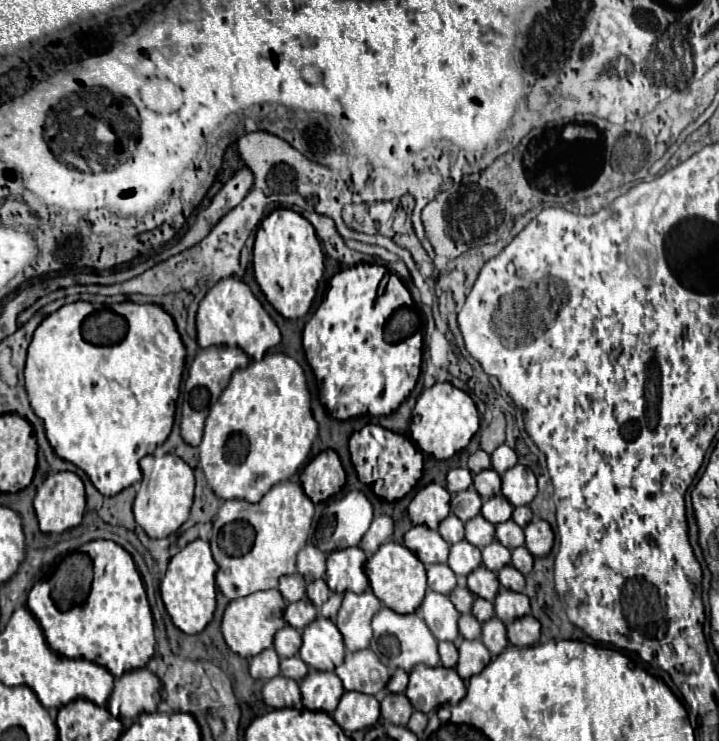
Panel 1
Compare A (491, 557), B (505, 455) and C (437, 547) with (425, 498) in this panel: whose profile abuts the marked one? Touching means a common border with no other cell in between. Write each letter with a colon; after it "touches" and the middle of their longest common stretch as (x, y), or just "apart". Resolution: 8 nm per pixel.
A: apart
B: apart
C: touches (426, 525)

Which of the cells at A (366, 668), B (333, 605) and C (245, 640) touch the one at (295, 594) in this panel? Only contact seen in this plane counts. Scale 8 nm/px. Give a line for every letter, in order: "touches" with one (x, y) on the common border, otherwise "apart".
A: apart
B: apart
C: touches (282, 596)

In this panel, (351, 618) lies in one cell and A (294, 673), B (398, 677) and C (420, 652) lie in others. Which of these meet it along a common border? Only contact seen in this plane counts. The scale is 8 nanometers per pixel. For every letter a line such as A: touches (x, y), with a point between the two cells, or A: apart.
A: apart
B: apart
C: touches (371, 626)

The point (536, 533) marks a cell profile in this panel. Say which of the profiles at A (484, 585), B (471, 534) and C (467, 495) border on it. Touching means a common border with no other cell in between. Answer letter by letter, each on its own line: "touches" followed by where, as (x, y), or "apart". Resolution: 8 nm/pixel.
A: apart
B: apart
C: apart

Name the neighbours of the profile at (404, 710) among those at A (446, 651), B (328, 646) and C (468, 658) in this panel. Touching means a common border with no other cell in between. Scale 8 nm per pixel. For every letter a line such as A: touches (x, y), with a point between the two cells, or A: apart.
A: apart
B: apart
C: apart

